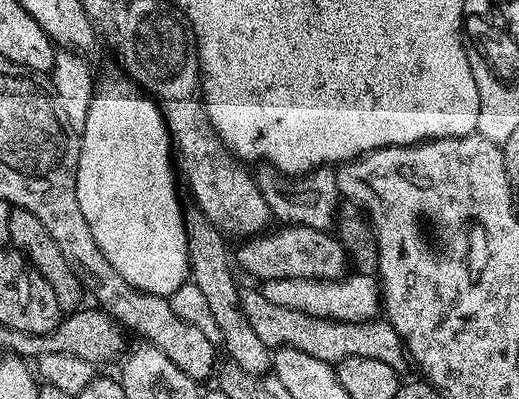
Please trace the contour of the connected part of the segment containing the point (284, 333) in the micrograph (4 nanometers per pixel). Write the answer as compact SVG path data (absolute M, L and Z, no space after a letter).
M239 288L239 307L243 315L247 315L247 323L259 339L268 345L270 350L276 351L283 345L290 345L299 351L307 351L307 355L315 355L315 359L323 359L336 363L348 357L359 359L379 359L387 363L387 367L398 371L407 365L405 342L391 327L388 319L374 319L372 321L332 321L319 319L311 315L303 315L303 311L291 311L291 307L278 307L270 303L260 288Z

